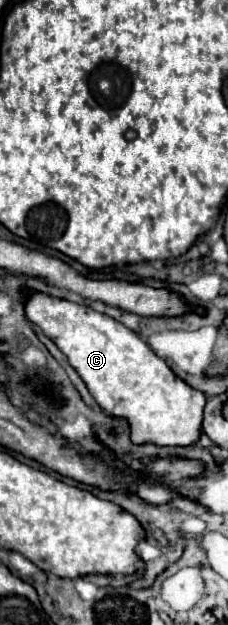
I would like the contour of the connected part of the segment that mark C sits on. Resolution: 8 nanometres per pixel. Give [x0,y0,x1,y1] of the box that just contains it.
[26,292,206,446]

